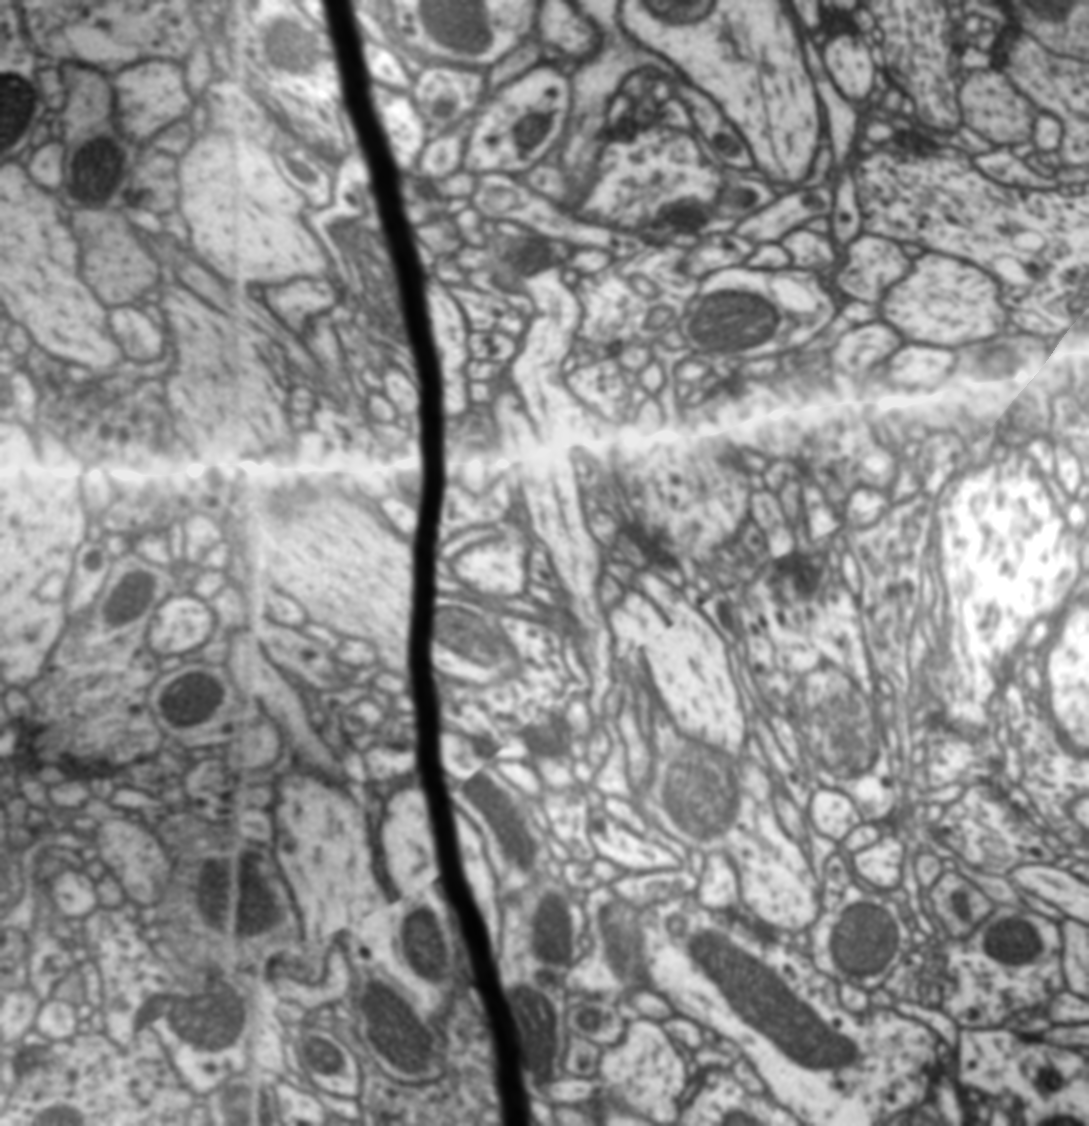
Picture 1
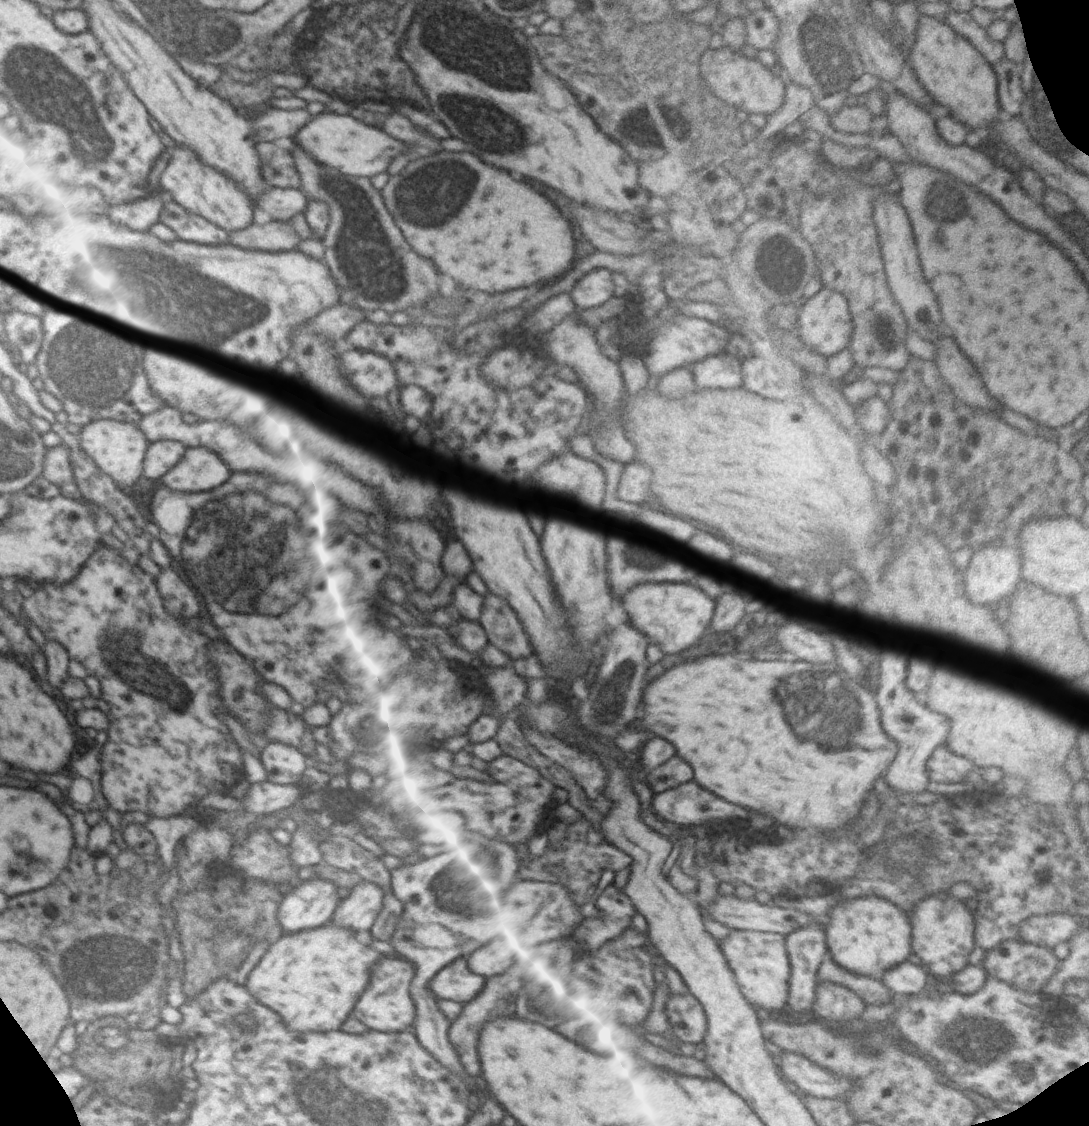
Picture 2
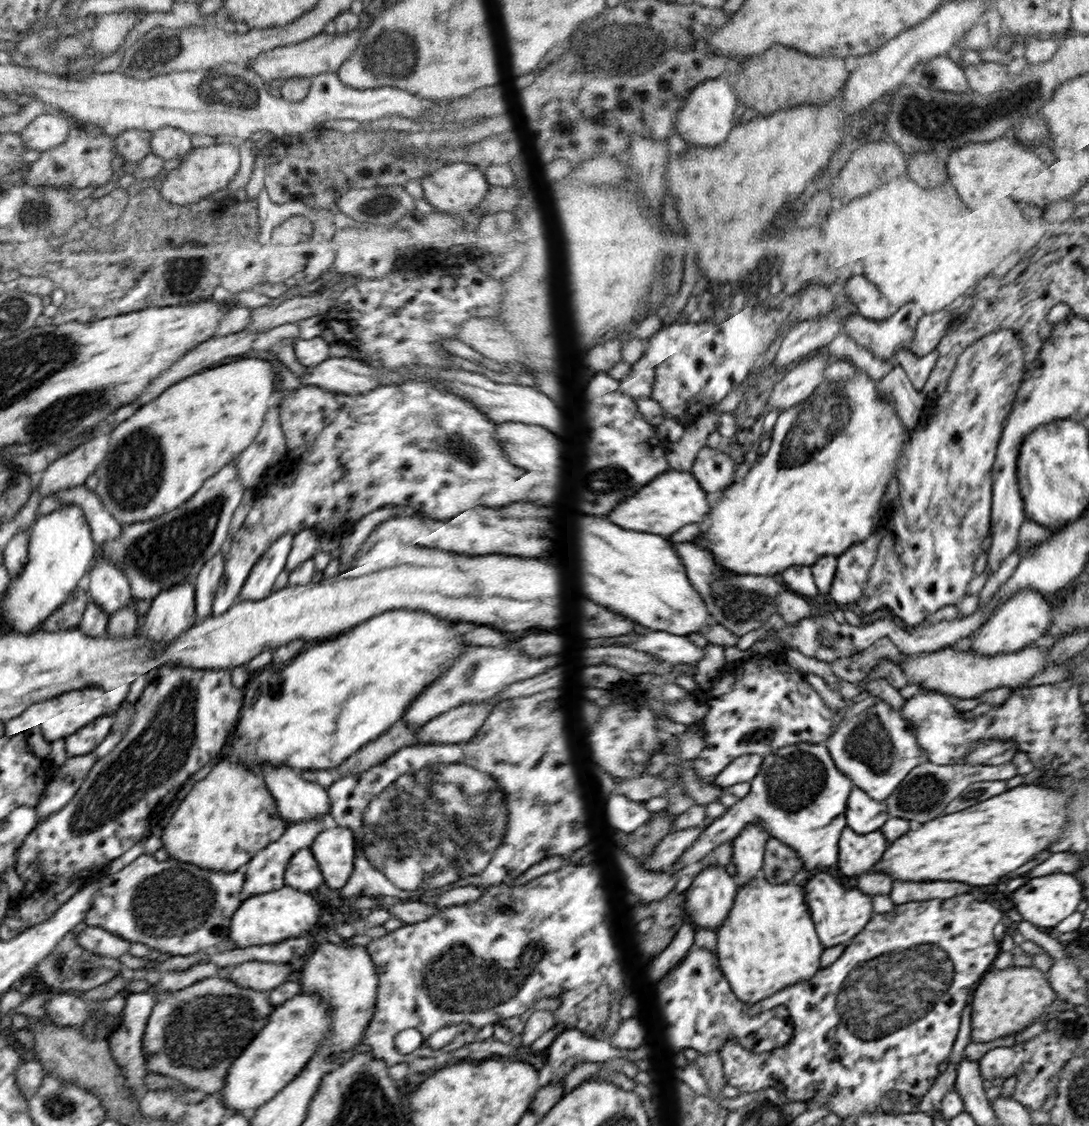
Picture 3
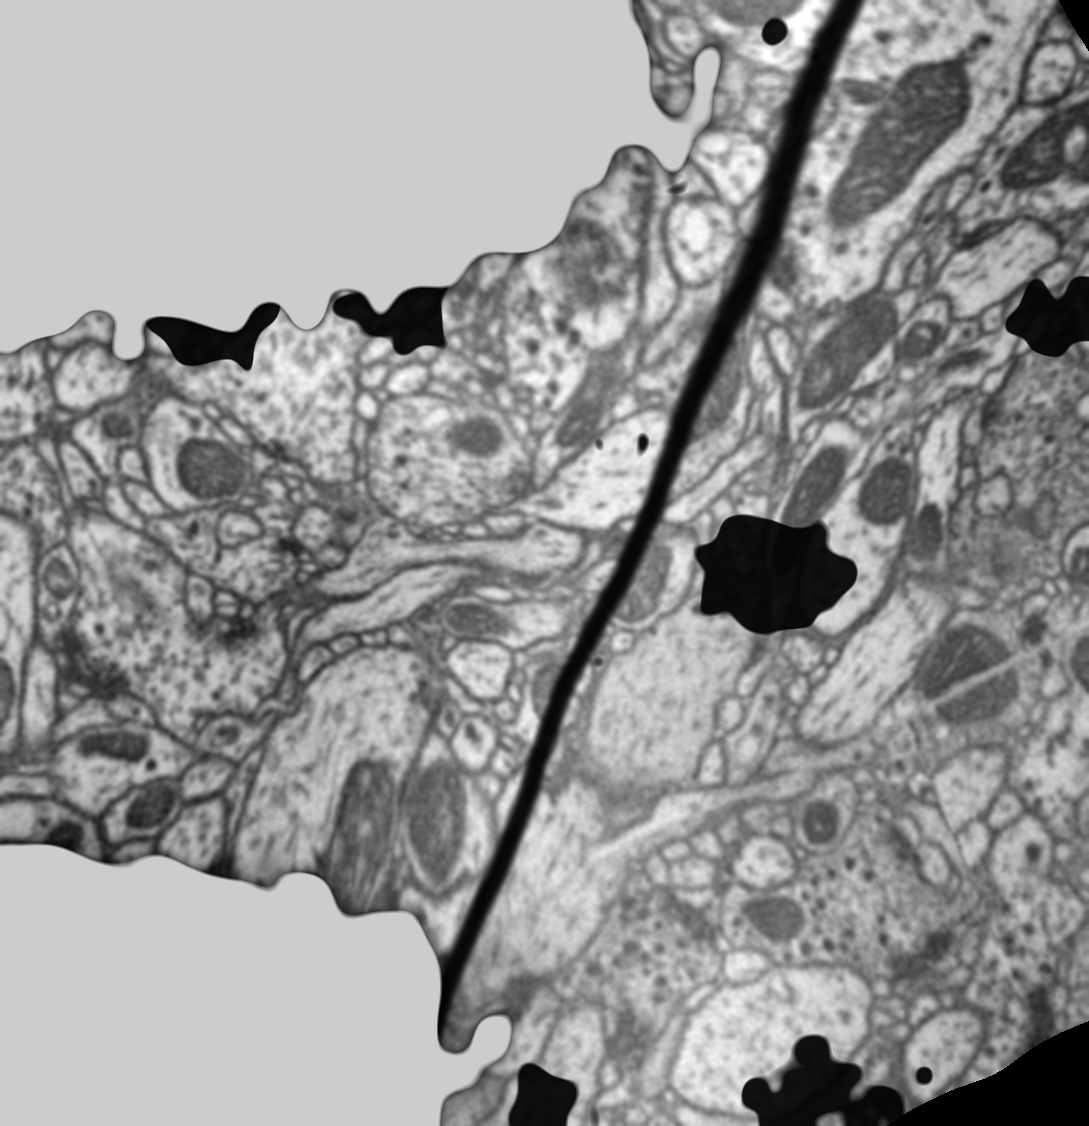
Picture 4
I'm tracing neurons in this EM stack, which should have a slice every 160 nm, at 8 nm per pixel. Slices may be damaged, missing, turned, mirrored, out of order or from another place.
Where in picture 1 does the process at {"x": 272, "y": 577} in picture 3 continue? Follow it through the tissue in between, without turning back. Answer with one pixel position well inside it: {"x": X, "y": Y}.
{"x": 611, "y": 840}

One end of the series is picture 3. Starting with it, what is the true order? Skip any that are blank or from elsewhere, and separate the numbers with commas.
3, 2, 1, 4

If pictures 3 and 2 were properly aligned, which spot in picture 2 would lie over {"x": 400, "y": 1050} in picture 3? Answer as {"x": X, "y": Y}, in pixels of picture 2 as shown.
{"x": 24, "y": 607}

